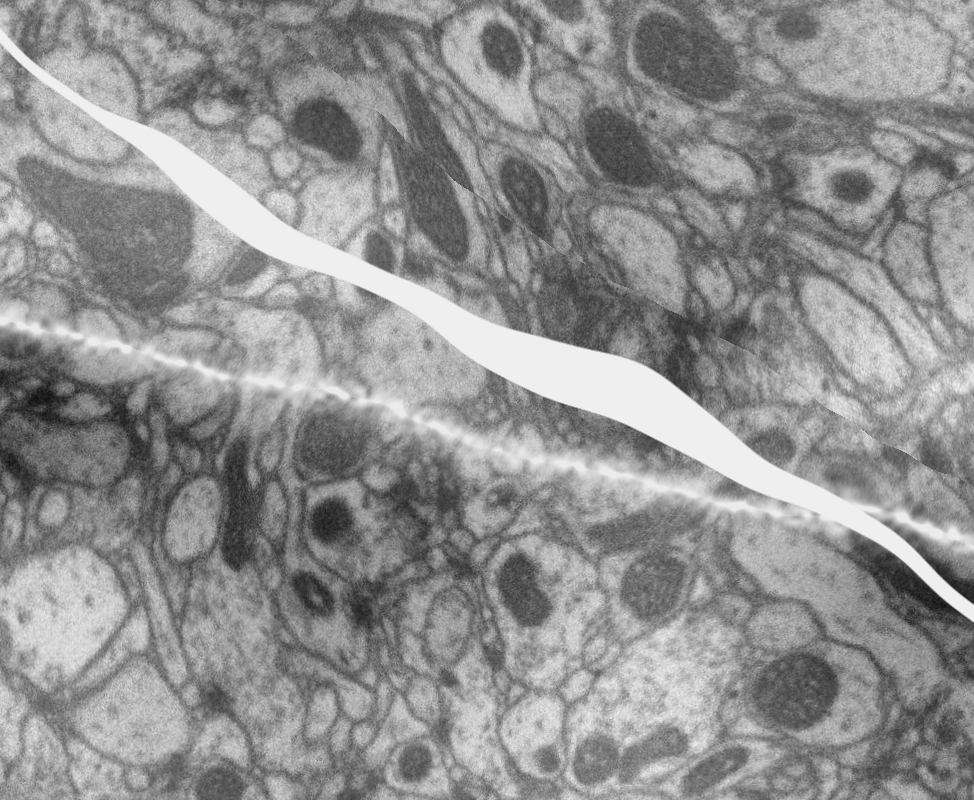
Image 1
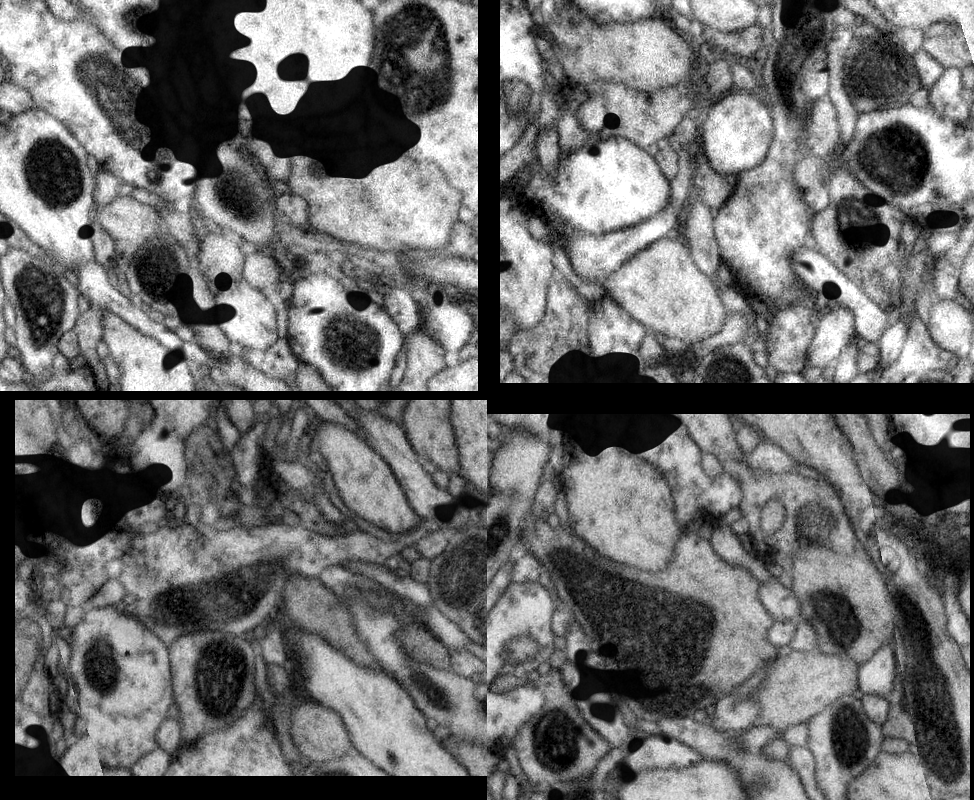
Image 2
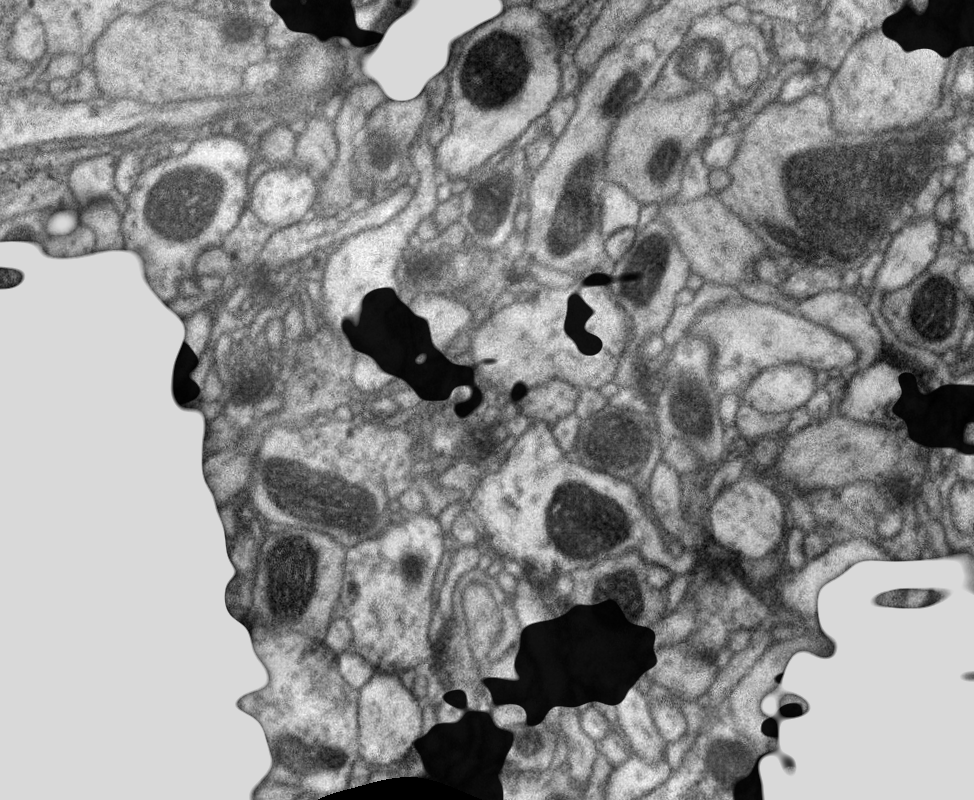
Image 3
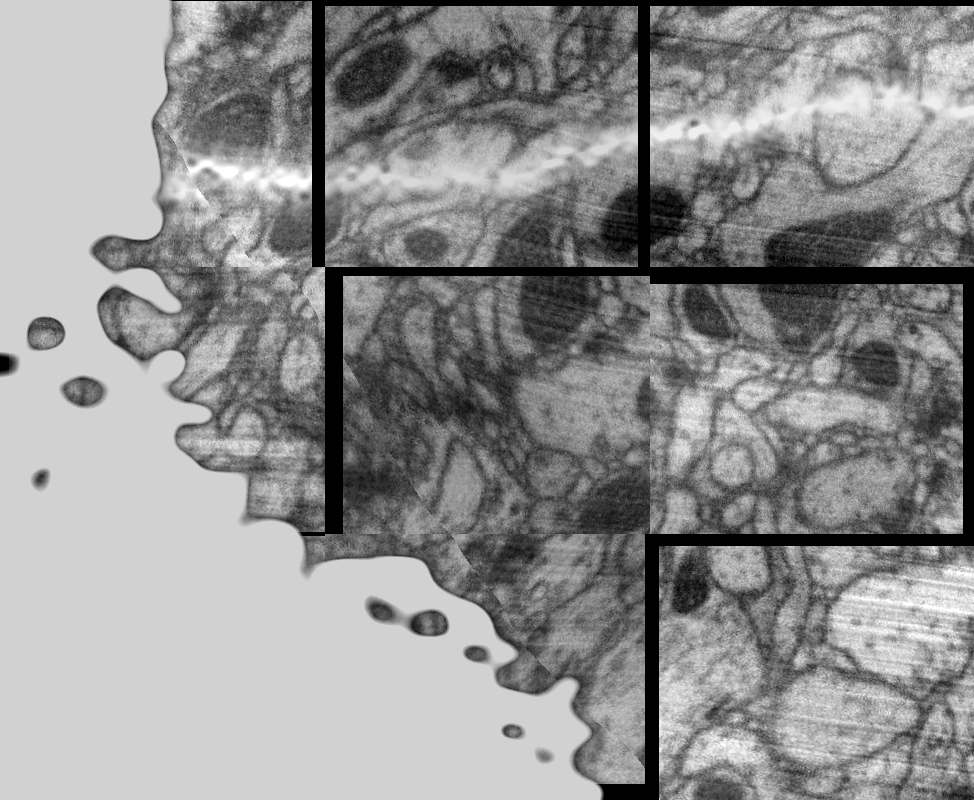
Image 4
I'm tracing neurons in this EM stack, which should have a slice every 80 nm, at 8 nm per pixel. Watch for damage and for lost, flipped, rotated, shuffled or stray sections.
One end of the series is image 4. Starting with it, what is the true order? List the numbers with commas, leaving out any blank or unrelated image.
4, 1, 2, 3

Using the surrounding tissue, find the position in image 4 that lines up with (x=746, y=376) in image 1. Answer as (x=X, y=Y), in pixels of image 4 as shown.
(x=261, y=498)

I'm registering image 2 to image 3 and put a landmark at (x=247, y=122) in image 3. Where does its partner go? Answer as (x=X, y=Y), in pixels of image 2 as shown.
(x=291, y=254)

